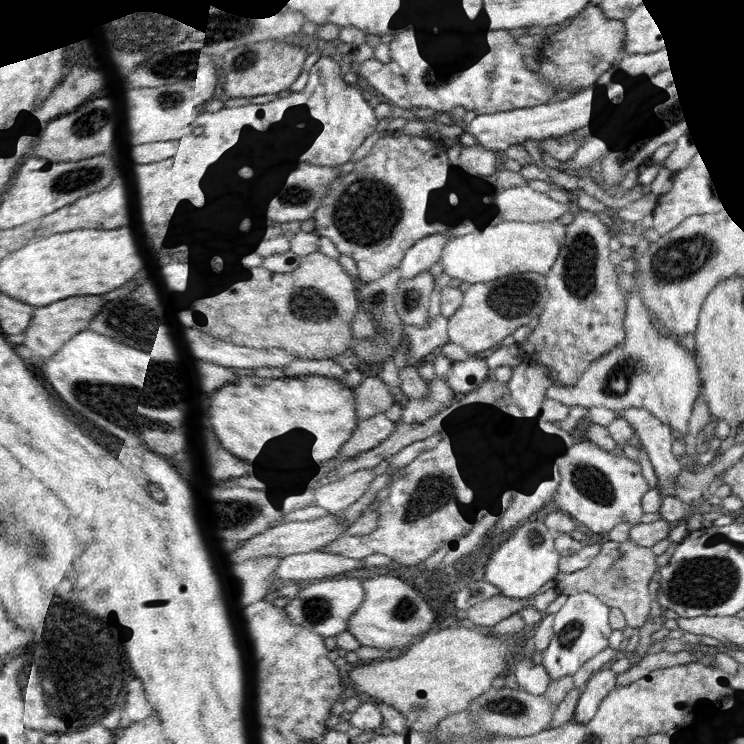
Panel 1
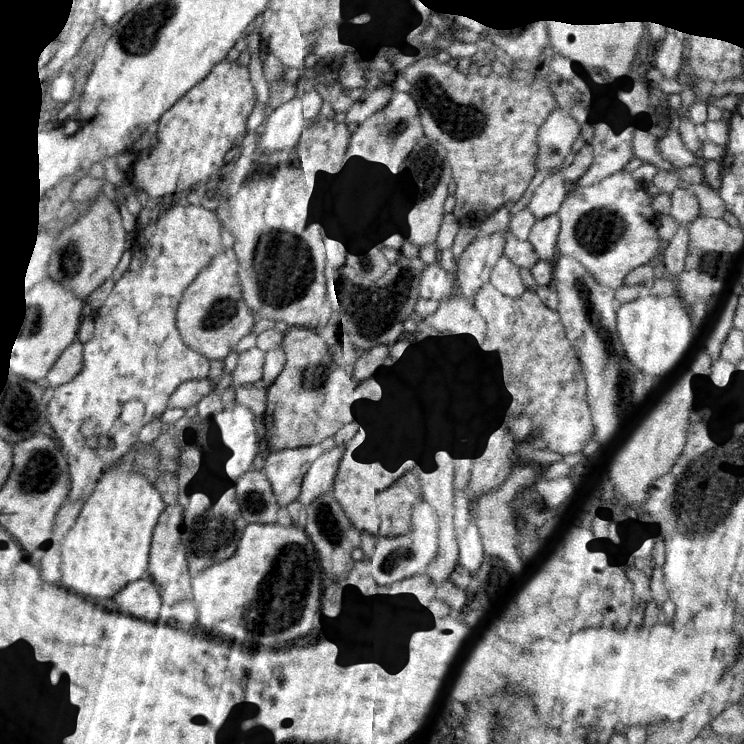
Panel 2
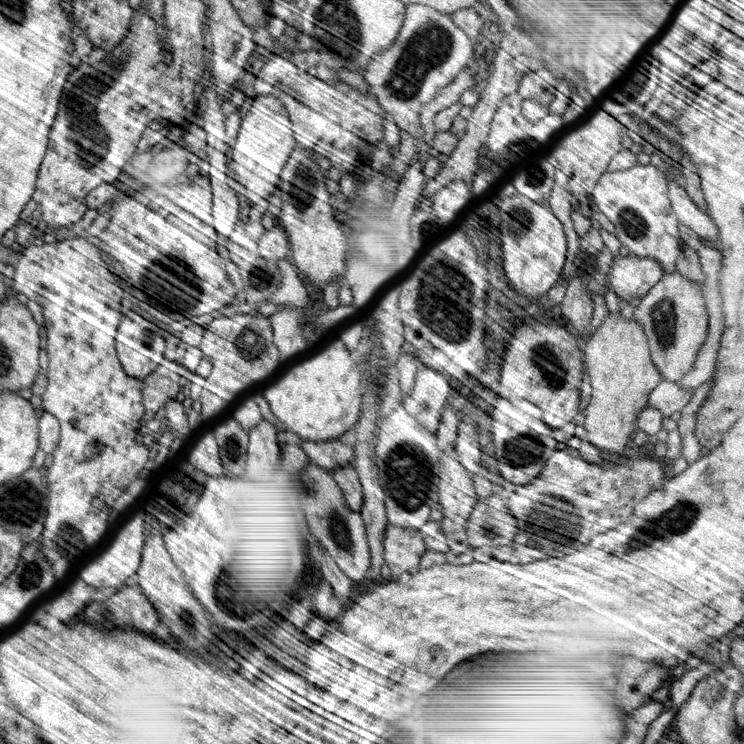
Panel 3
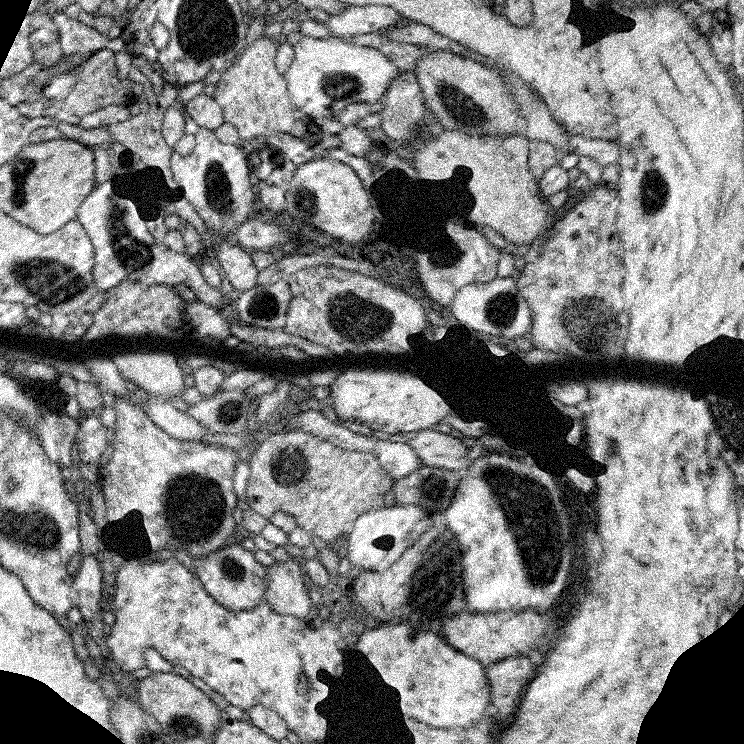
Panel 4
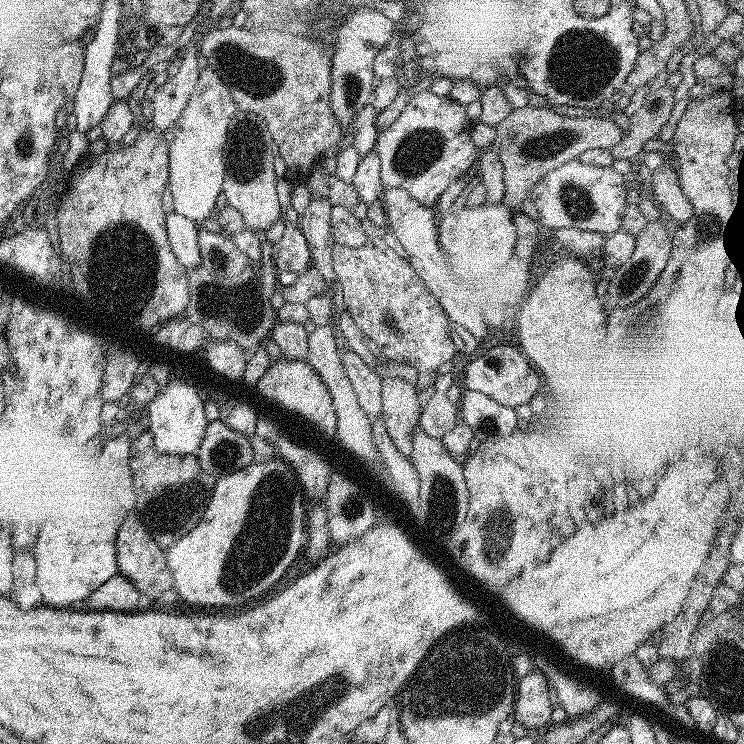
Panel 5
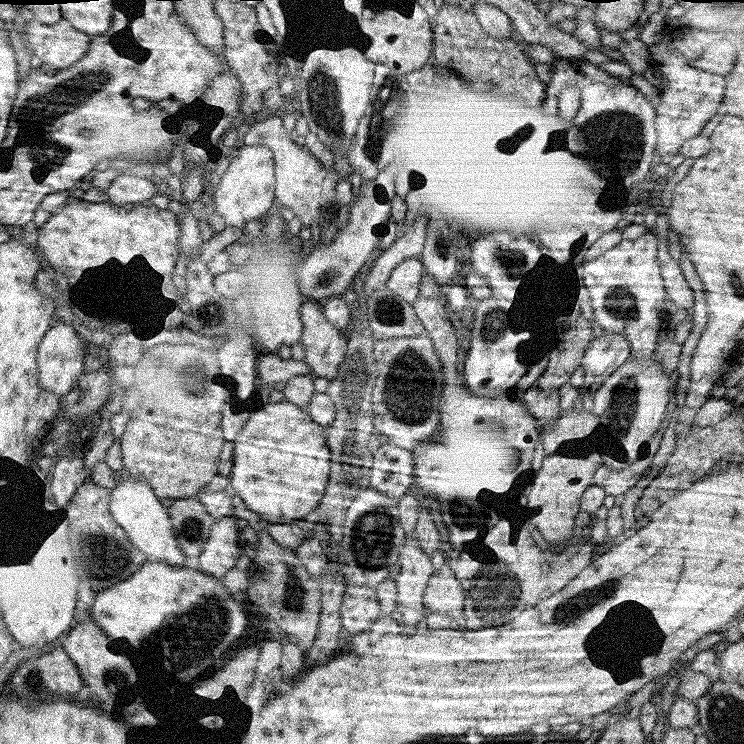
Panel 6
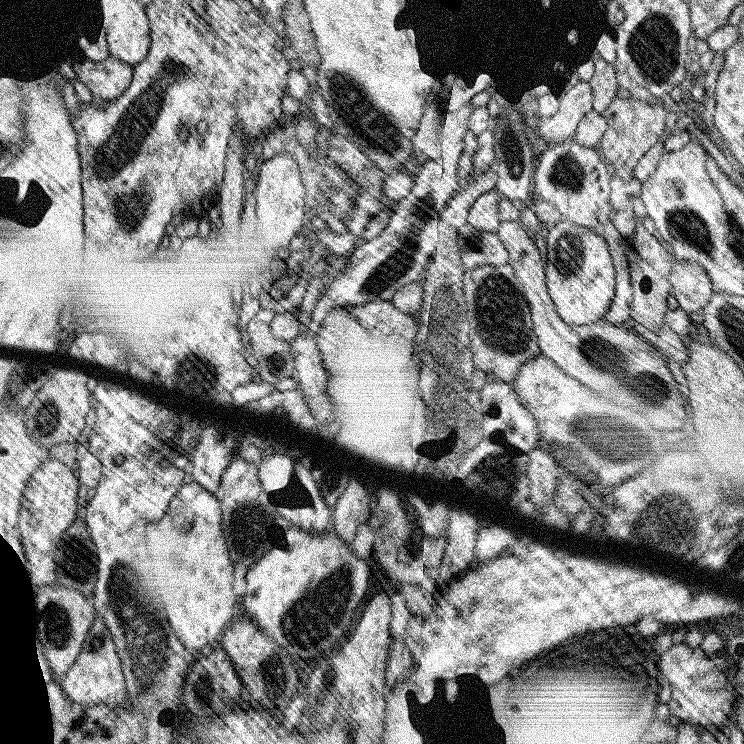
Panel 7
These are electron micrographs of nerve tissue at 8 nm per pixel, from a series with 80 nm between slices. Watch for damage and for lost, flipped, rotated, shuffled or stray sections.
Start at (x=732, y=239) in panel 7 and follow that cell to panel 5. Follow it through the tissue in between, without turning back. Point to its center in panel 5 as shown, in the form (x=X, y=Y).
(x=579, y=196)

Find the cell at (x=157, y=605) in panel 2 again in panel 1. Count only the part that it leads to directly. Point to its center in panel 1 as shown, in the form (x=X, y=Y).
(x=12, y=314)

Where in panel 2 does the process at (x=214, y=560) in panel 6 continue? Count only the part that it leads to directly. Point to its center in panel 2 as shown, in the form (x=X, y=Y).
(x=320, y=479)

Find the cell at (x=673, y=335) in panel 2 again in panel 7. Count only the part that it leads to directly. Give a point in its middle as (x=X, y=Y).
(x=579, y=274)

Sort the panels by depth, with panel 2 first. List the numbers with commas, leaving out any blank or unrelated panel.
2, 5, 1, 4, 3, 6, 7

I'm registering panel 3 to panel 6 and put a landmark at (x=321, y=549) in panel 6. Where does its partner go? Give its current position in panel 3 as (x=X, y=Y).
(x=358, y=475)

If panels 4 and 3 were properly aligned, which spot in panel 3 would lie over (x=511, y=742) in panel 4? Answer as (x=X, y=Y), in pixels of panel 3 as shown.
(x=75, y=627)

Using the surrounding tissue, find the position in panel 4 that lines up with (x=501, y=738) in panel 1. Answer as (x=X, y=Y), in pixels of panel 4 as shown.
(x=479, y=73)

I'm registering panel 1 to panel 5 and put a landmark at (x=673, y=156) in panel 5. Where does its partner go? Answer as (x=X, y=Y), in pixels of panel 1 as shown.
(x=634, y=679)

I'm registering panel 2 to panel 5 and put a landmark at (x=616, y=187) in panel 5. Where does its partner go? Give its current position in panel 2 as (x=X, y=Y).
(x=733, y=318)

